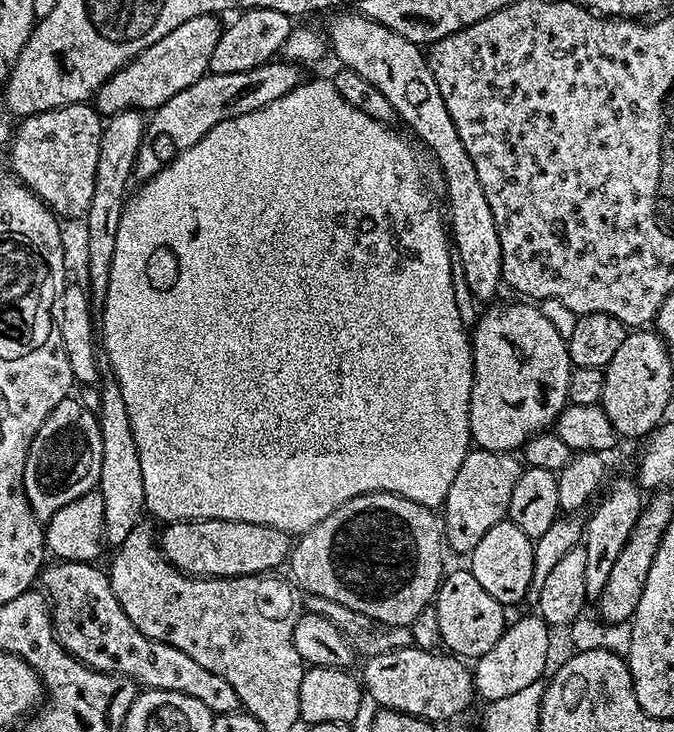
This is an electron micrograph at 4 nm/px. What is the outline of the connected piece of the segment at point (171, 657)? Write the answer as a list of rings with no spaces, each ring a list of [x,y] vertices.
[[[52,562],[38,577],[39,587],[50,597],[52,629],[66,651],[98,672],[131,676],[145,689],[198,698],[198,702],[216,716],[241,711],[238,694],[226,678],[214,674],[214,670],[206,670],[206,666],[194,662],[190,654],[182,654],[182,650],[166,642],[146,638],[146,634],[126,618],[126,610],[122,610],[118,598],[114,598],[108,572],[96,567],[100,566]]]

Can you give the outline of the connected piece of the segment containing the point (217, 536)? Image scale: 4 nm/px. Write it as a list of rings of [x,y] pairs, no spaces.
[[[182,520],[172,522],[158,536],[164,557],[190,575],[209,576],[258,576],[271,573],[280,563],[289,559],[294,547],[289,533],[274,526],[238,522],[237,520]]]

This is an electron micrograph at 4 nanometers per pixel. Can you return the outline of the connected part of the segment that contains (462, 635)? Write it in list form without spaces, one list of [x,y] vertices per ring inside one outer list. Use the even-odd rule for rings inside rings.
[[[467,567],[449,571],[436,589],[434,607],[438,614],[438,630],[442,630],[442,644],[449,653],[460,658],[478,658],[502,638],[506,627],[505,605],[482,590],[478,578]],[[448,647],[448,648],[447,648]]]

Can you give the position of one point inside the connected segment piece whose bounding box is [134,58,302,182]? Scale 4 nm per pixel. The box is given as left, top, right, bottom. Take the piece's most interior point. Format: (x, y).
(171, 130)

